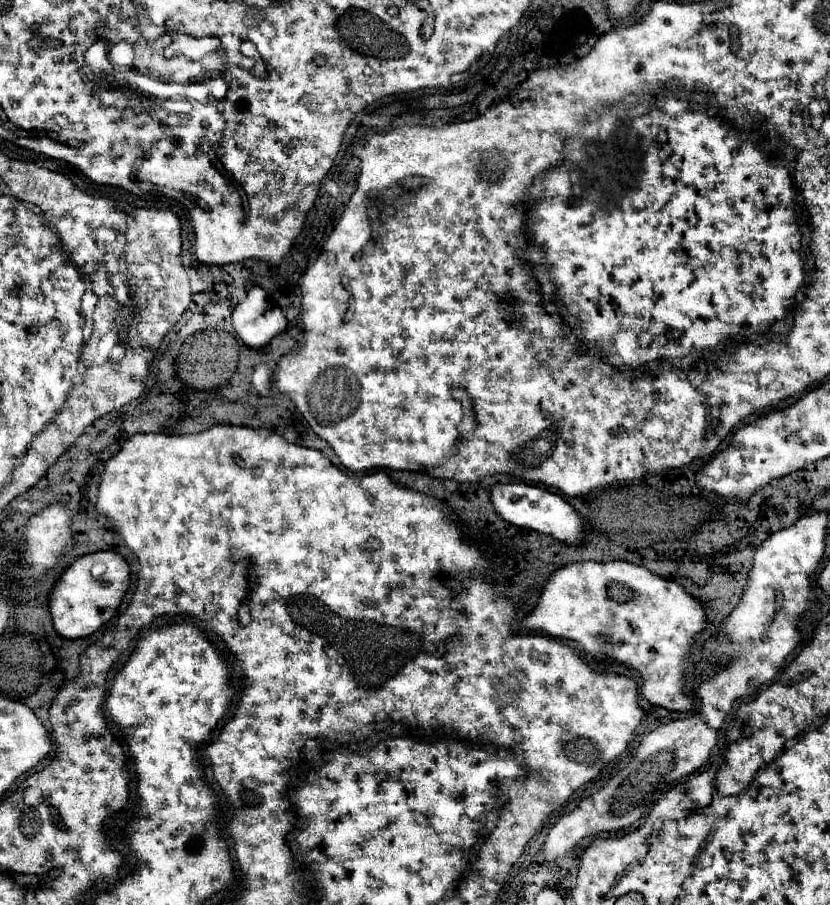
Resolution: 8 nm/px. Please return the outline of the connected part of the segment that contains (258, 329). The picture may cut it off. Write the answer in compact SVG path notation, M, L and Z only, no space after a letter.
M253 286L245 300L235 306L233 326L247 346L261 348L287 328L287 318L279 306L267 304L267 292L263 288Z

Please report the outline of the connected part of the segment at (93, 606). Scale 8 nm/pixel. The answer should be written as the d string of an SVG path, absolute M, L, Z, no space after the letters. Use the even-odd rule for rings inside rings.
M105 550L105 552L95 552L95 554L77 558L61 574L57 586L51 592L49 610L53 616L55 630L65 638L91 636L93 632L97 632L103 624L107 624L115 616L129 584L131 584L131 568L121 554L117 554L113 550ZM95 562L103 562L107 568L101 578L93 578L93 574L91 574L91 566Z

